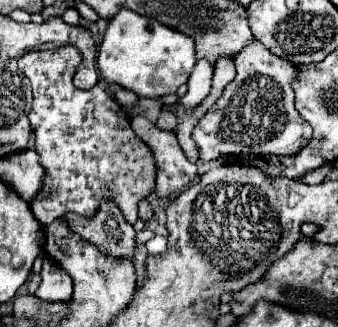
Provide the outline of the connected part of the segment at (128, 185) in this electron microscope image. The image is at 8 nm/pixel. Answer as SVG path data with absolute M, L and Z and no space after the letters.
M70 43L58 49L30 51L18 59L20 71L32 83L34 101L28 119L36 137L36 151L46 169L44 187L30 203L30 209L42 225L50 225L64 211L92 219L100 203L110 199L134 223L140 201L154 189L154 153L132 131L126 111L100 85L88 91L74 87L74 65L80 63L82 53Z

